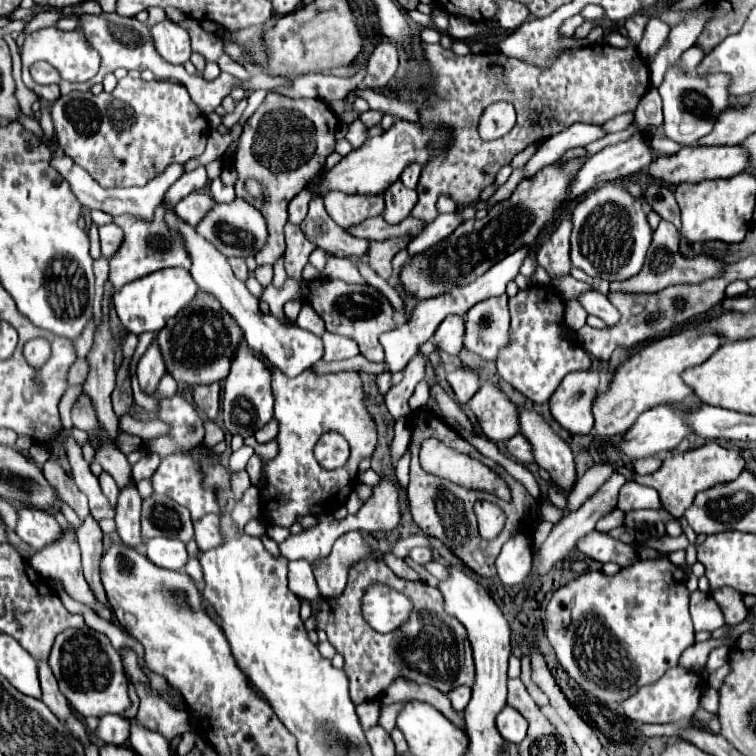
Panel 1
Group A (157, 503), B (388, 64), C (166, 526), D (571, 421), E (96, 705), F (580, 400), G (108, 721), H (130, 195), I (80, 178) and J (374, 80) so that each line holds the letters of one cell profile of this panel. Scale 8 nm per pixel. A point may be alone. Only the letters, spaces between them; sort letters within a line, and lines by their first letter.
A C
B J
D F
E
G
H I

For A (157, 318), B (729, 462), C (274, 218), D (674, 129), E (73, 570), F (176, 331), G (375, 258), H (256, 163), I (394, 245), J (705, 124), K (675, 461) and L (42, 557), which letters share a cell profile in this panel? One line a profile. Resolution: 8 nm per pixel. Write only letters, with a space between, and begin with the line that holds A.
A
B K
C H
D J
E L
F
G I

